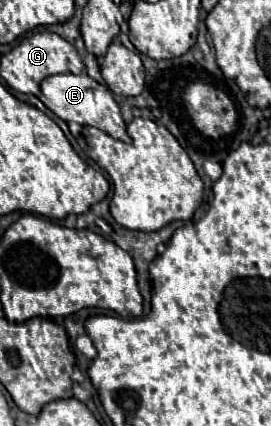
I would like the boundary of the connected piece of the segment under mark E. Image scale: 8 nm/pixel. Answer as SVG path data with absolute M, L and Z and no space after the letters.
M72 73L52 75L52 77L46 77L40 87L42 87L40 101L62 121L66 121L66 123L76 121L80 125L96 127L96 129L100 129L100 131L108 133L110 137L120 139L124 143L132 141L126 133L126 123L122 119L118 103L112 97L112 91L106 89L104 85L100 85L98 81L94 81L92 77L88 77L86 73L82 73L82 75L72 75Z

